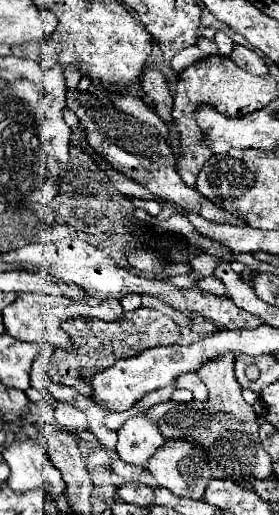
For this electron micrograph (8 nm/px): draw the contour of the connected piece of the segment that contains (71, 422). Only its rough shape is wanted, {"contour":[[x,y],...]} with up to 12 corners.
{"contour":[[56,402],[56,422],[66,432],[88,430],[86,416],[72,404]]}

